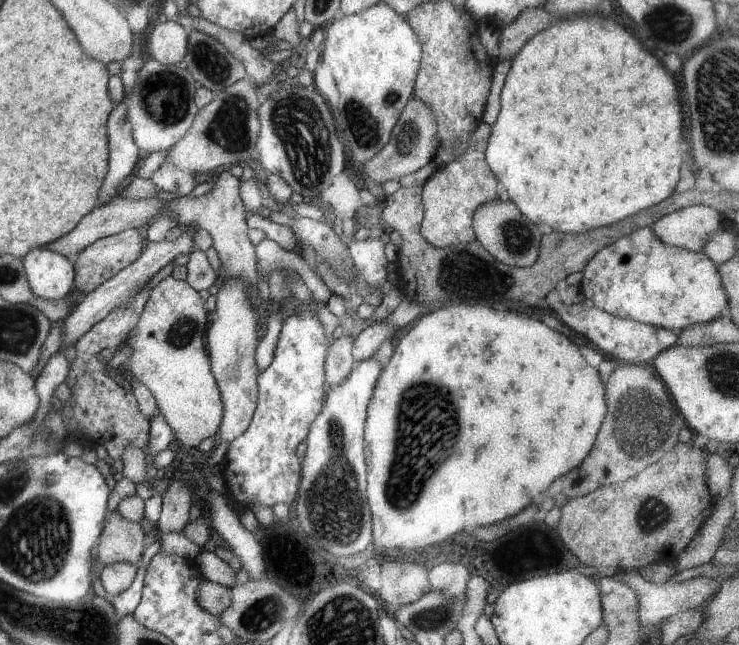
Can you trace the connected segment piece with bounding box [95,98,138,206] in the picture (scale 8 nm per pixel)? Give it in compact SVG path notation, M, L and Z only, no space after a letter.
M121 98L111 109L105 128L108 138L108 169L98 190L95 205L107 204L117 196L123 178L129 176L137 160L138 148L131 138L131 124L127 122L127 106Z

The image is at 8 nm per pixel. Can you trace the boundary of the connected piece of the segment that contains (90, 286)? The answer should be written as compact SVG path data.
M125 229L114 235L101 237L88 244L75 258L71 258L75 278L73 278L73 287L86 295L95 290L101 283L108 278L115 276L121 269L131 264L139 258L142 251L142 231L138 229Z

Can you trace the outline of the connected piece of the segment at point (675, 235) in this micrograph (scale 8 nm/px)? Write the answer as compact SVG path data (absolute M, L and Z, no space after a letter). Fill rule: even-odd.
M693 205L665 214L651 228L665 246L700 252L707 236L721 228L723 218L723 214L711 207Z

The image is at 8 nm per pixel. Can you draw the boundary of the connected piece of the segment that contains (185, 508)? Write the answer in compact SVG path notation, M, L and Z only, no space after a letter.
M173 480L162 494L161 510L154 523L162 534L179 532L187 523L191 501L185 487L182 482Z

